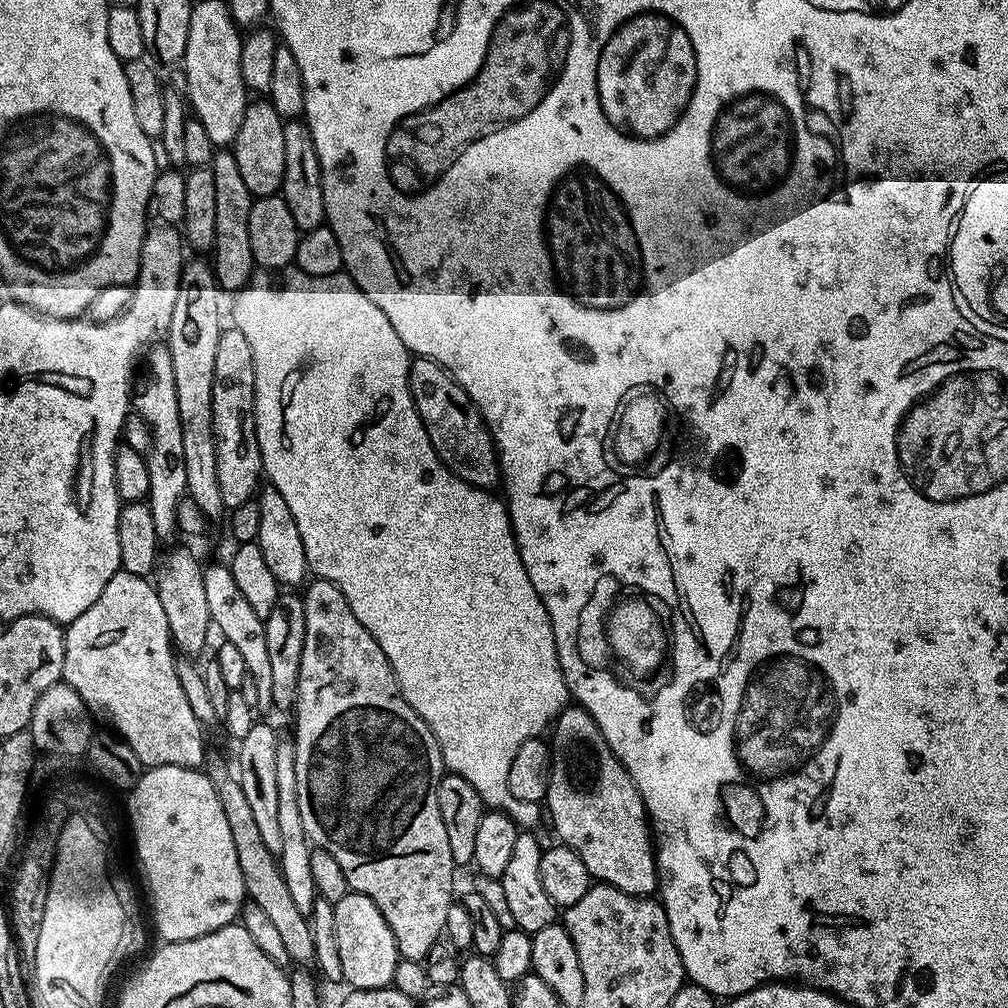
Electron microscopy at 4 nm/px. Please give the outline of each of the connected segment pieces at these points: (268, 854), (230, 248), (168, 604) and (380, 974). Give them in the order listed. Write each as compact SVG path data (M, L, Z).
M209 755L206 760L206 775L216 788L218 798L222 802L222 814L226 814L226 823L230 825L230 834L234 837L234 854L238 854L238 870L242 870L242 882L247 899L251 903L262 906L263 912L278 930L282 943L286 946L289 961L296 966L308 966L316 959L314 950L314 934L309 917L298 910L290 890L286 887L286 878L280 869L277 853L266 847L266 841L260 836L256 819L242 790L239 779L228 773L228 768L218 757Z
M217 151L212 157L210 167L215 181L215 237L211 247L216 250L216 257L211 257L210 263L221 289L225 293L235 294L241 288L248 287L257 267L254 254L250 250L250 206L254 197L250 190L246 190L242 170L238 170L238 162L231 151Z
M176 548L168 557L159 561L154 572L154 587L166 610L168 632L181 657L197 658L208 644L208 631L213 631L210 605L206 602L205 565L196 561L196 556L188 548Z
M350 890L346 898L334 905L334 930L338 933L342 974L347 983L352 983L353 989L387 988L392 984L396 964L402 957L390 926L386 926L386 918L382 918L382 910L378 910L378 906L374 906L366 894Z

